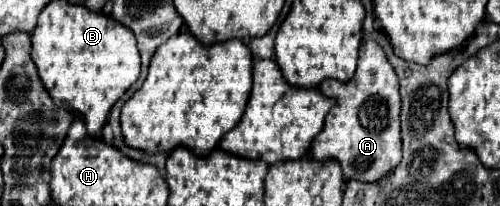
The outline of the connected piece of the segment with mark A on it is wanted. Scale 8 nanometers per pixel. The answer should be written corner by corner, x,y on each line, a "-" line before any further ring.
364,41
360,45
360,57
356,75
350,81
324,79
320,91
336,99
324,121
324,129
312,143
312,157
326,159
336,157
342,165
346,179
356,181
378,181
388,175
402,159
402,139
400,139
400,93
398,77
388,63
384,49
374,41

